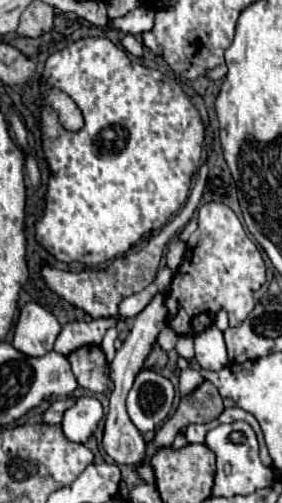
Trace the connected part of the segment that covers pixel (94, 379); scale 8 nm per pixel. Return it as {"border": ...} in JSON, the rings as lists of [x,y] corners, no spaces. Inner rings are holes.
{"border":[[[81,346],[67,356],[77,384],[91,392],[105,392],[111,384],[111,376],[105,372],[107,360],[99,346]]]}

